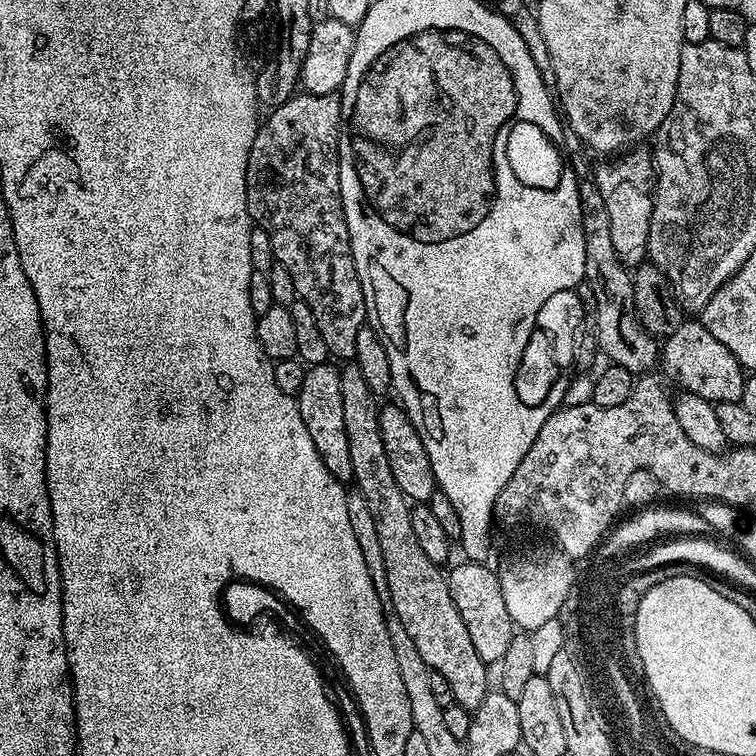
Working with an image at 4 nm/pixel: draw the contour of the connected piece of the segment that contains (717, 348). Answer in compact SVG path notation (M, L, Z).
M682 323L674 334L667 336L662 344L662 368L663 364L665 374L673 376L683 391L693 392L703 400L734 402L742 398L746 370L738 358L734 358L734 354L730 354L730 350L726 350L726 346L722 346L722 342L718 342L718 338L714 338L714 334L710 334L702 323Z

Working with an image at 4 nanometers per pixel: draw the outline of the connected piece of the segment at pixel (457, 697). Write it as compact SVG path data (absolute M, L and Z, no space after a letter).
M352 362L340 368L340 381L346 438L350 438L352 480L362 498L366 498L366 506L370 506L370 514L374 517L374 527L378 529L382 562L386 562L387 599L392 600L391 611L398 614L406 634L410 634L414 646L418 646L422 662L426 662L433 673L446 678L455 704L473 713L478 706L482 706L490 691L488 668L484 665L485 657L478 647L477 637L475 640L473 629L462 622L462 614L458 614L458 606L454 606L454 598L450 598L448 581L441 565L430 562L422 546L418 546L414 526L410 523L413 505L402 494L390 470L390 458L386 458L386 442L382 442L380 429L381 405L376 404L377 393L366 386L362 370L358 370Z

